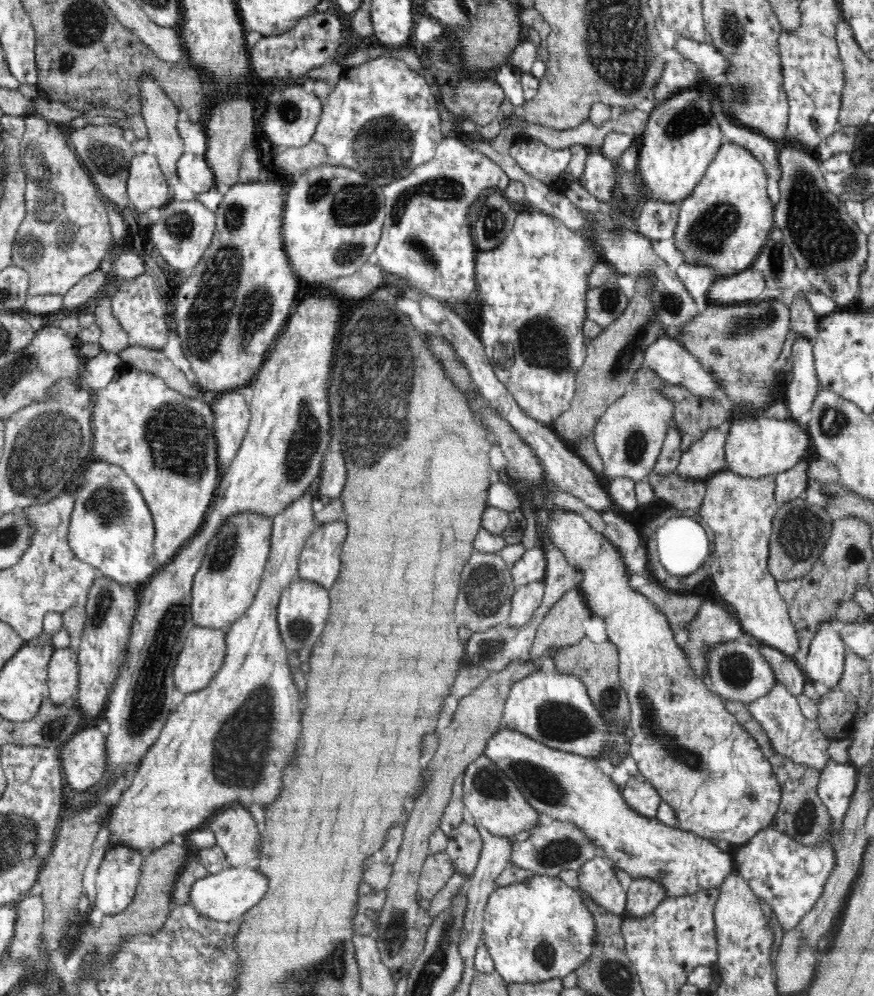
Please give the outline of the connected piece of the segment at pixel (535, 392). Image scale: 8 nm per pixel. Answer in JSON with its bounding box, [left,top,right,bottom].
[475,207,604,424]

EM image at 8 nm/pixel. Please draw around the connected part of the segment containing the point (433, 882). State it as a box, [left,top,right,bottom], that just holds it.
[419,851,453,900]

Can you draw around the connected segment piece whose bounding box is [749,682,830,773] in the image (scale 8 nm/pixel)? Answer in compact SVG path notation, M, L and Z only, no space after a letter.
M777 682L775 688L772 688L772 691L766 696L750 703L749 711L751 716L760 723L761 728L766 730L766 736L772 746L771 752L785 756L790 762L813 768L821 773L824 772L824 768L830 760L829 738L821 731L817 721L802 715L796 697L786 691L780 682Z

